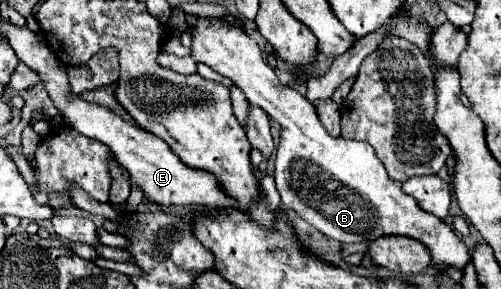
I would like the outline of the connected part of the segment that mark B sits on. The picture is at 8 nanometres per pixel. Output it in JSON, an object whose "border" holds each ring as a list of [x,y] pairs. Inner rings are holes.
{"border":[[[200,18],[198,26],[194,28],[194,42],[192,42],[192,56],[196,62],[204,62],[210,68],[214,68],[218,74],[230,78],[234,84],[238,84],[248,98],[250,104],[260,106],[272,120],[276,120],[282,126],[282,136],[276,152],[276,168],[274,168],[274,178],[276,178],[276,188],[280,192],[282,204],[286,208],[296,210],[306,222],[310,222],[314,228],[318,228],[322,234],[338,240],[338,242],[372,242],[382,236],[408,236],[416,238],[422,244],[428,246],[432,254],[432,266],[456,266],[464,268],[466,262],[470,260],[468,250],[460,236],[454,234],[454,230],[444,224],[440,218],[432,216],[430,212],[424,212],[412,196],[402,192],[402,184],[394,182],[388,178],[384,164],[378,160],[376,152],[370,148],[368,142],[356,142],[348,140],[344,136],[330,136],[328,130],[320,124],[320,118],[314,110],[314,106],[294,88],[280,84],[278,76],[274,70],[268,66],[264,60],[264,54],[258,46],[256,40],[248,38],[242,30],[230,28],[222,24],[220,20],[214,18]]]}

